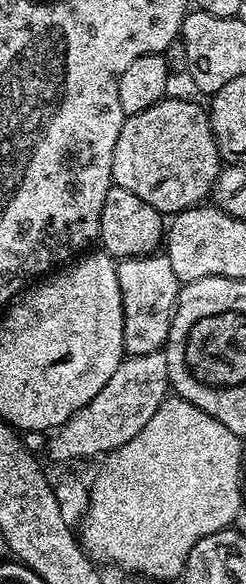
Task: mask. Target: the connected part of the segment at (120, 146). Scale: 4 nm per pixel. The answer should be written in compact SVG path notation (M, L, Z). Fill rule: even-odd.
M165 97L138 114L127 116L122 125L122 133L118 133L118 141L114 145L113 184L134 193L134 197L142 197L146 205L165 217L177 215L187 207L203 204L211 196L212 187L221 170L222 156L212 132L209 112L205 108L203 111L198 104L188 99Z

